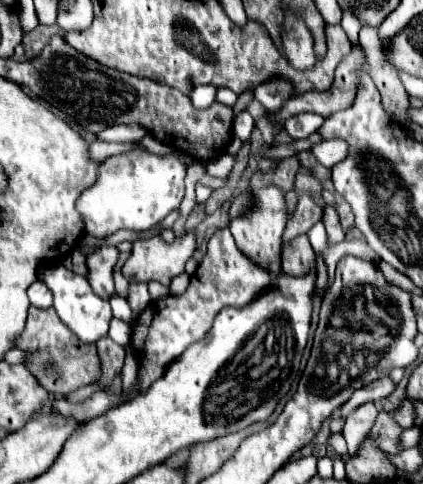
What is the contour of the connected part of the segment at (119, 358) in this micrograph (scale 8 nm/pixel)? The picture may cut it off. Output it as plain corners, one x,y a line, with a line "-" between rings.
102,338
96,342
96,348
98,348
98,356
100,356
100,378
98,382
108,388
112,384
112,380
118,376
118,372
122,370
122,364
124,364
124,346
112,342
110,338

